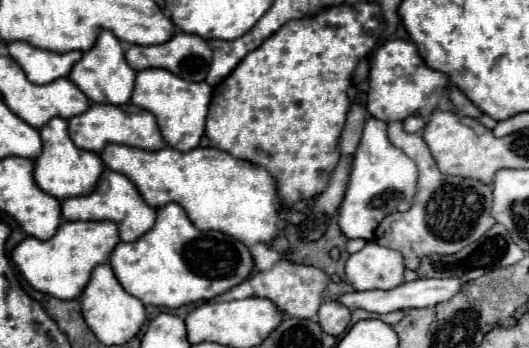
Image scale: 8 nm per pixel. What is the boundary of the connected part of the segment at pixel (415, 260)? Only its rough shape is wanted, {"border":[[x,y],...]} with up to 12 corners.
{"border":[[389,122],[419,168],[411,210],[389,214],[377,242],[423,256],[457,254],[493,224],[493,190],[447,176],[421,134]]}

